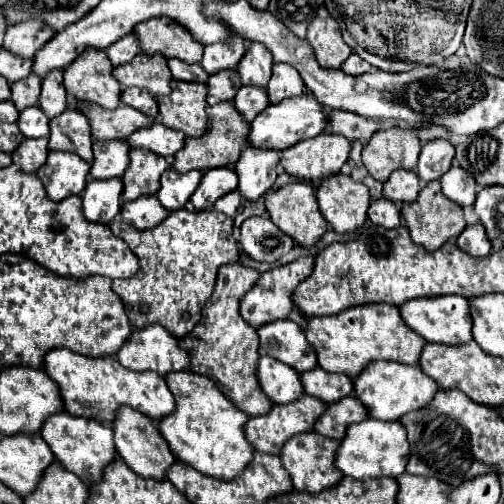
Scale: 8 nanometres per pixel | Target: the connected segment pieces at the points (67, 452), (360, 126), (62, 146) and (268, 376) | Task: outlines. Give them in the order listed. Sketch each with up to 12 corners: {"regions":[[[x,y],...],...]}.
{"regions":[[[71,414],[41,428],[55,458],[97,484],[119,458],[113,428]],[[347,110],[329,114],[327,130],[347,140],[365,140],[381,128],[377,120]],[[65,110],[49,126],[49,150],[93,160],[89,122]],[[269,356],[259,358],[257,378],[275,404],[303,394],[301,374]]]}

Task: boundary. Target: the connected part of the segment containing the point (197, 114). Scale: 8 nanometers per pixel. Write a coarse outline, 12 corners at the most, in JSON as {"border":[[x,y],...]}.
{"border":[[171,80],[157,120],[185,136],[207,126],[207,86]]}

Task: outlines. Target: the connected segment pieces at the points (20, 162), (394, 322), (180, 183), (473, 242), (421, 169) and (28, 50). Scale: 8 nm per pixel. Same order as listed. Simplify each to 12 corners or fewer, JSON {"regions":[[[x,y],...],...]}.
{"regions":[[[47,138],[23,140],[11,154],[25,174],[35,174],[47,158]],[[397,306],[311,318],[319,366],[357,378],[371,362],[419,366],[427,344]],[[167,170],[159,202],[167,210],[183,208],[203,172]],[[479,222],[467,226],[457,246],[469,256],[487,256],[491,242]],[[447,140],[425,142],[417,176],[439,180],[451,168],[455,148]],[[41,22],[9,26],[3,48],[19,58],[53,36]]]}

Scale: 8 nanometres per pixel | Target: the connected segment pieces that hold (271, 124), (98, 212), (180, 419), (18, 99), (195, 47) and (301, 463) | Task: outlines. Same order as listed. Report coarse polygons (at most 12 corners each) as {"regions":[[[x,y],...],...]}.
{"regions":[[[311,96],[267,106],[249,146],[287,150],[325,130]],[[89,180],[83,212],[109,224],[121,210],[121,180]],[[211,378],[165,380],[159,428],[177,460],[217,480],[253,462],[251,416]],[[41,78],[11,84],[11,100],[21,110],[37,104]],[[167,18],[133,32],[141,52],[201,62],[201,42]],[[297,434],[281,450],[295,490],[337,486],[339,440]]]}

